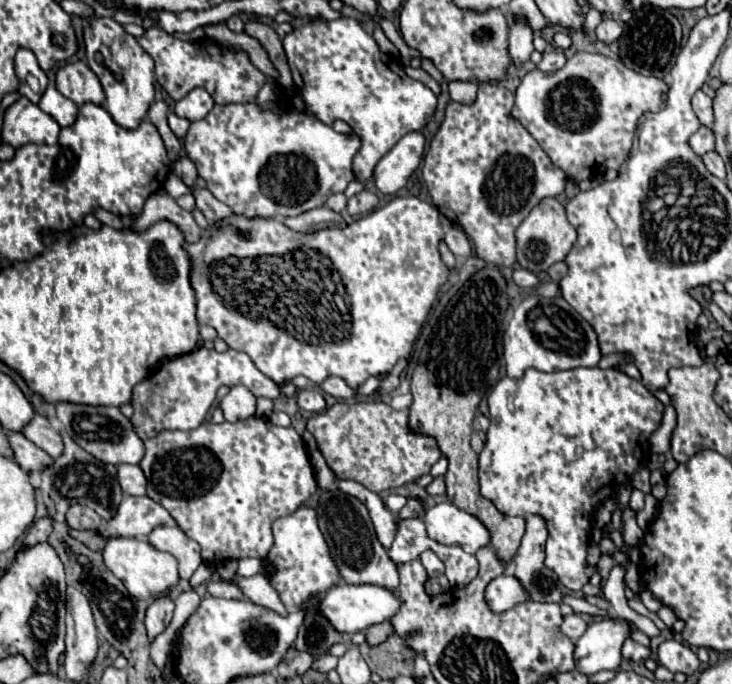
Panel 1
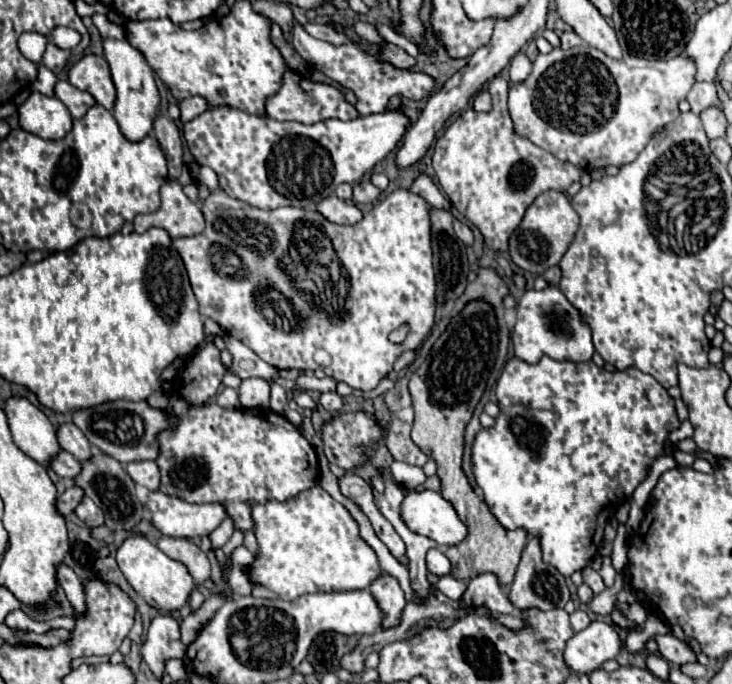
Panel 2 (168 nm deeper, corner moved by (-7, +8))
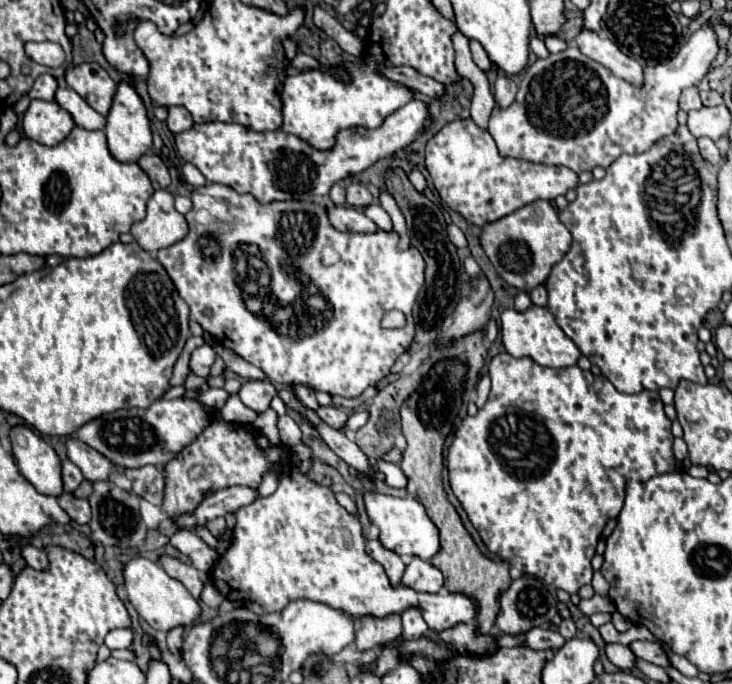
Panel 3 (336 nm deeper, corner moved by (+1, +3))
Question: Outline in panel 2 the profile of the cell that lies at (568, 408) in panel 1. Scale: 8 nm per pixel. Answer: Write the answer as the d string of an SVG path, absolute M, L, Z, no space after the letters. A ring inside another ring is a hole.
M543 356L537 364L529 364L519 358L507 360L501 378L497 380L495 396L499 402L499 416L495 418L495 424L491 428L481 428L475 434L471 446L471 466L473 466L475 482L483 490L483 500L489 506L491 514L499 520L499 524L507 530L523 528L529 536L539 538L543 562L555 566L565 578L569 578L573 572L583 570L597 556L603 542L603 528L607 520L613 516L613 510L621 502L631 500L635 488L647 478L651 464L665 452L665 442L669 434L681 426L675 414L673 398L653 376L647 376L637 368L627 368L627 372L607 372L605 368L599 368L593 362L557 362L551 360L549 356Z

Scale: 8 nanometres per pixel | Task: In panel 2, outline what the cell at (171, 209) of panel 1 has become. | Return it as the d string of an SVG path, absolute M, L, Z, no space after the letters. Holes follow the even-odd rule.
M167 180L161 186L161 208L153 214L139 214L133 220L135 232L147 232L157 226L169 232L171 238L179 236L195 236L203 232L203 214L201 208L191 202L177 180Z

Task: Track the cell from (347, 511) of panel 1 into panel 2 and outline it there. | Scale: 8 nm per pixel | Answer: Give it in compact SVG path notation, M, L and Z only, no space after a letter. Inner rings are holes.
M383 574L375 584L371 584L369 592L373 594L377 606L383 612L381 628L395 628L395 626L399 626L401 612L403 612L403 608L407 604L399 582L393 576Z

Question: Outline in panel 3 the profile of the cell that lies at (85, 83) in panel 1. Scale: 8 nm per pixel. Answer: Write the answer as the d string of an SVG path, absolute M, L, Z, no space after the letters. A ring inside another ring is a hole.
M81 63L67 71L67 85L77 91L97 113L107 115L113 95L115 81L97 63Z

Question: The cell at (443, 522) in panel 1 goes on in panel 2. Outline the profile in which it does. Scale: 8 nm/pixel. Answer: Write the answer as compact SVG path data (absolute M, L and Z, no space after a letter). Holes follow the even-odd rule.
M407 492L401 502L401 518L409 530L435 540L439 546L459 544L467 536L467 526L439 492Z

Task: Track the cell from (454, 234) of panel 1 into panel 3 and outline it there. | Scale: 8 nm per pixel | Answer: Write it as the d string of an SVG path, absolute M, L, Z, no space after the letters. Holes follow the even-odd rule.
M449 225L449 227L447 227L447 233L449 233L449 239L451 239L451 243L453 243L455 247L465 247L465 245L467 245L465 235L463 235L463 231L461 231L457 225Z

